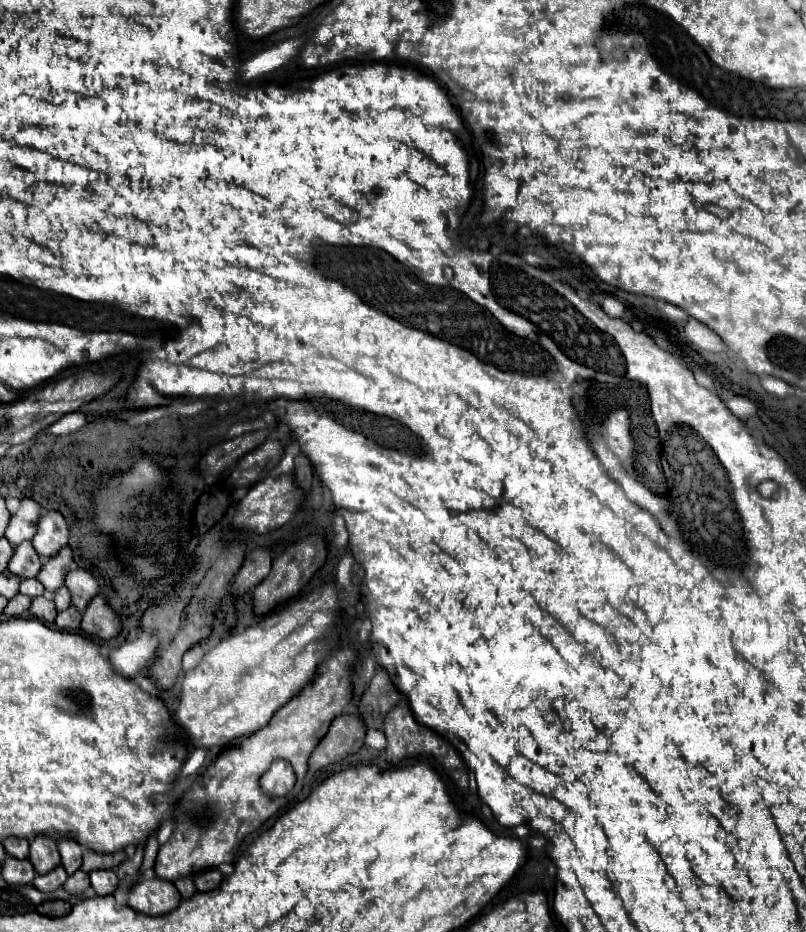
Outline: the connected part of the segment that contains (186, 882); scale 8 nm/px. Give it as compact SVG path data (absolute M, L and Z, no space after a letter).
M176 878L174 886L176 886L176 888L178 888L178 892L182 894L182 898L190 898L190 896L196 892L194 882L192 882L190 878Z

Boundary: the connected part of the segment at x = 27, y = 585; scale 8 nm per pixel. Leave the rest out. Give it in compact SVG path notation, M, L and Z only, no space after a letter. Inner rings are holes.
M24 578L20 582L20 592L30 596L30 598L36 598L36 596L42 596L46 590L44 590L44 586L36 578Z

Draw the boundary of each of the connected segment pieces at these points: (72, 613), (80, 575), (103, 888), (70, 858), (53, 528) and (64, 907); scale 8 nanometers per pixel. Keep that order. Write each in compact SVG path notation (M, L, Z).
M70 606L70 608L66 608L64 612L60 612L58 616L56 616L56 626L60 628L60 630L78 630L80 628L80 620L82 620L82 616L80 616L80 612L74 608L74 606Z
M76 568L76 570L70 570L64 578L64 584L66 588L70 590L70 596L72 596L72 604L82 612L88 604L88 600L92 600L92 596L98 594L98 582L96 578L82 570L82 568Z
M92 870L90 872L90 882L92 888L104 896L104 894L112 894L118 886L118 876L114 870Z
M60 838L58 850L60 850L60 856L62 856L62 866L66 868L68 874L74 874L82 866L80 844L76 844L76 840L72 840L72 838Z
M44 512L38 520L32 546L40 556L54 556L62 546L68 544L68 526L60 512Z
M50 900L50 902L44 902L44 904L40 904L36 910L40 912L40 914L48 914L48 916L62 916L62 914L66 914L68 912L68 904L62 904L60 900Z

